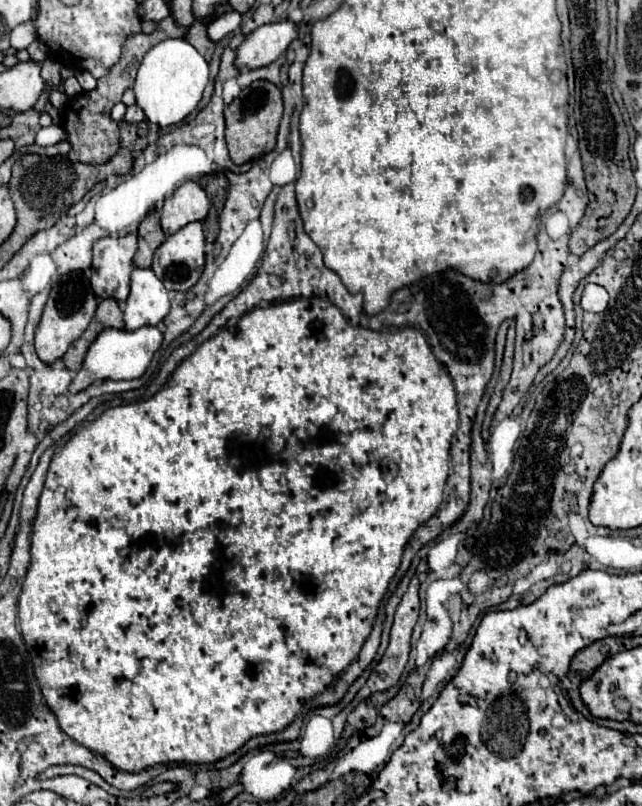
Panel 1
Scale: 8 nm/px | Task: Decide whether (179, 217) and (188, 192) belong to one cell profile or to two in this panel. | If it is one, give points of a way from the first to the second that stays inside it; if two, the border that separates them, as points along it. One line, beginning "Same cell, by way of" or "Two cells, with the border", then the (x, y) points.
Same cell, by way of (187, 205)

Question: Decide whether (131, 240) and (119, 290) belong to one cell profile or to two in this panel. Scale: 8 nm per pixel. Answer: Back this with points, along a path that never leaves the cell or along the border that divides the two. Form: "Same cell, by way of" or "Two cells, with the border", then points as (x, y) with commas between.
Same cell, by way of (123, 255), (115, 257), (123, 287)

